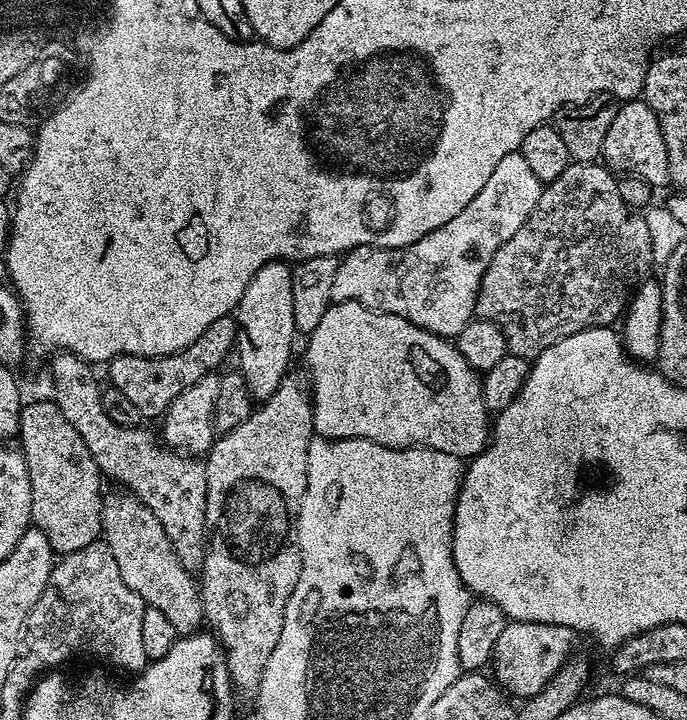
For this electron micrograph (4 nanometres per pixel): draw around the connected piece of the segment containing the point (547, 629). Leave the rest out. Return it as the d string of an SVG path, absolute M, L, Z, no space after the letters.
M529 620L509 622L498 637L498 646L494 646L490 661L490 668L496 671L495 683L513 697L527 698L538 695L550 682L550 678L558 674L561 666L569 663L571 656L568 655L571 654L576 640L577 633L566 626L535 624Z

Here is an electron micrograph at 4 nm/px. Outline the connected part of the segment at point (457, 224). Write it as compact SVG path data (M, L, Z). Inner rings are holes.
M511 152L494 166L494 174L486 181L486 186L474 194L474 199L458 213L450 218L446 226L438 226L430 234L418 238L410 246L401 248L371 248L358 246L351 252L343 253L340 266L334 274L333 301L358 302L376 312L385 312L406 318L414 322L422 330L430 330L445 338L455 338L476 316L476 299L482 286L482 278L486 274L486 266L490 266L490 258L498 254L498 246L510 242L518 230L522 230L522 222L530 218L534 206L538 206L538 198L542 185L530 171L526 158L520 152Z

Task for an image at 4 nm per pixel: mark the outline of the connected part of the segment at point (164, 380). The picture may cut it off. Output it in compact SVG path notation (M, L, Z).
M231 315L223 316L180 352L169 356L115 356L106 364L107 383L122 390L122 394L126 394L126 398L134 402L134 406L138 406L141 417L160 418L168 411L174 398L178 398L178 394L190 390L190 386L194 386L203 376L211 376L217 370L223 369L224 359L231 352L233 355L237 344L238 325Z

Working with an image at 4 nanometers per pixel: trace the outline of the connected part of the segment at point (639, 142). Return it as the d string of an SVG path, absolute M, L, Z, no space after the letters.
M643 98L623 101L617 107L614 122L610 122L610 130L606 130L602 160L613 173L637 176L653 189L660 190L663 184L669 183L666 138L662 138L662 126L658 126L654 110L650 110Z

